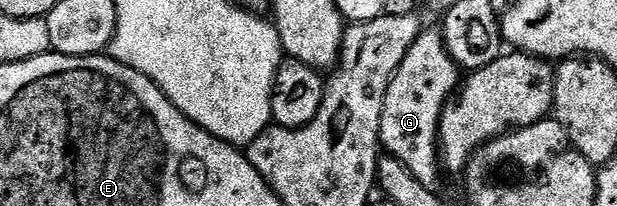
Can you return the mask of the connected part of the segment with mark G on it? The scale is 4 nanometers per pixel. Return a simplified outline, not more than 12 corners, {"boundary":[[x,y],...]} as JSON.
{"boundary":[[424,28],[386,92],[381,147],[437,185],[440,117],[462,71]]}

